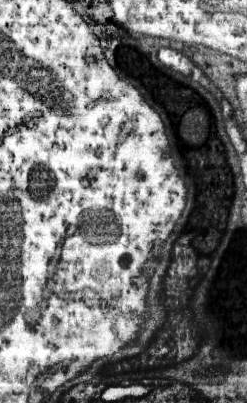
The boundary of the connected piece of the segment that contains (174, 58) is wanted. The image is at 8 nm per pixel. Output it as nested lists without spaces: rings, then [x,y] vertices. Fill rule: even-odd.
[[[160,49],[158,59],[160,59],[162,65],[166,65],[168,69],[174,69],[174,71],[178,71],[182,75],[190,75],[192,69],[194,69],[194,63],[186,55],[182,55],[182,53],[174,51],[174,49]]]

